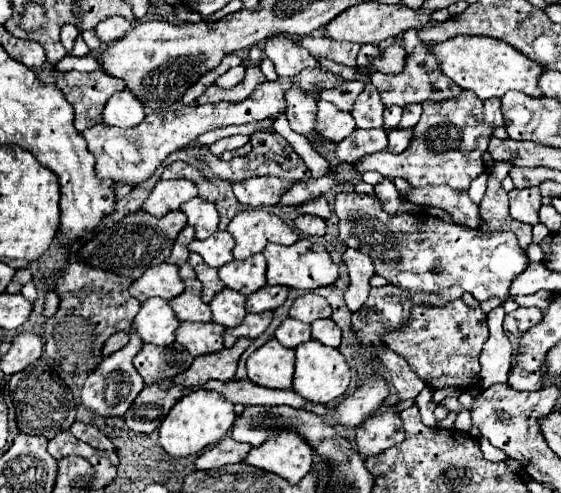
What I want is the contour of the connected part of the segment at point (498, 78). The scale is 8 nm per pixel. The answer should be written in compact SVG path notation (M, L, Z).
M455 36L453 40L445 40L437 44L437 48L427 50L435 56L437 64L441 64L441 72L445 72L445 76L449 76L457 86L473 90L481 100L501 98L507 90L519 90L527 96L543 96L537 88L543 66L529 60L527 56L521 56L521 52L509 48L509 44L501 40L483 36Z

